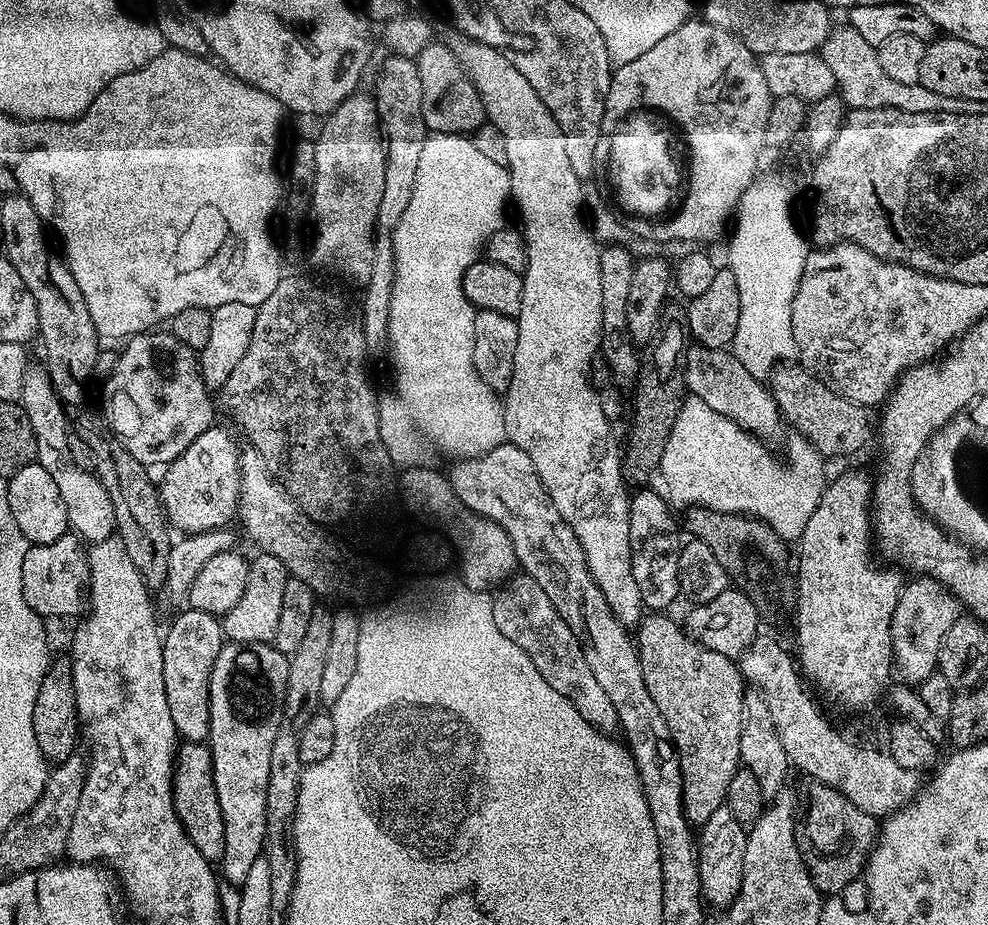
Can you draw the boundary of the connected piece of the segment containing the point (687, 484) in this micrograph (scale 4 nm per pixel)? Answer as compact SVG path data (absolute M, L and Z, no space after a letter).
M688 398L683 401L677 420L665 442L658 476L664 479L664 484L668 487L667 499L676 510L703 506L712 508L715 512L735 512L750 516L769 526L775 525L775 520L803 522L810 518L810 514L814 514L814 506L818 506L824 493L826 460L803 436L796 434L793 437L788 444L788 461L783 468L756 437L742 431L730 418L719 416L717 412L710 410L710 406L706 406L701 400Z

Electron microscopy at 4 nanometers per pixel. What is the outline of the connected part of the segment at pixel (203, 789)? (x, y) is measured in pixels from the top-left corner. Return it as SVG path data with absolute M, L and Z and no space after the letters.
M207 743L179 745L176 753L176 771L172 773L172 805L182 822L190 842L198 846L202 858L219 862L226 850L226 826L218 806L218 790L214 790L214 762Z

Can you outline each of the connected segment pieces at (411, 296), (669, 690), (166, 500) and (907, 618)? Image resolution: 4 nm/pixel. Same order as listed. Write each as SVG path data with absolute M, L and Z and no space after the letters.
M434 132L424 137L410 204L392 232L396 269L386 349L392 359L392 384L396 387L400 408L381 407L379 414L380 437L393 465L415 465L424 448L433 448L451 458L467 458L486 454L507 441L501 401L497 393L482 382L478 370L474 370L472 355L477 309L465 298L460 283L466 269L481 255L488 239L505 227L504 207L509 207L511 190L507 167L485 158L467 135Z
M668 614L645 615L635 629L634 643L642 666L642 682L646 682L646 690L650 690L654 706L658 706L662 718L666 720L666 726L672 735L672 744L680 759L680 770L684 779L684 813L689 824L699 826L706 822L706 818L710 818L710 814L714 814L714 810L725 807L730 778L734 778L734 774L742 767L739 742L744 720L744 675L740 673L737 661L726 658L726 654L714 654L714 650L706 650L706 646L693 640Z
M213 426L208 428L182 453L179 458L163 469L164 477L158 480L160 506L164 509L167 523L180 534L210 532L216 529L227 529L238 516L240 507L240 457L242 448L224 428Z
M917 575L903 585L898 606L894 606L894 614L890 622L890 638L892 639L892 659L897 673L905 676L907 683L918 686L938 668L938 654L942 646L942 638L961 619L961 605L955 596L943 584L933 580L931 576Z

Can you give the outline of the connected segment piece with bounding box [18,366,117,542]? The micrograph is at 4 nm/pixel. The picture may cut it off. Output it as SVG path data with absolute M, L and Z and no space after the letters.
M29 366L26 378L22 378L22 394L18 401L30 418L30 426L34 429L36 439L35 463L42 466L54 478L58 490L62 493L62 502L66 502L68 526L81 541L95 542L107 540L117 531L114 518L114 502L110 502L110 494L106 494L106 486L91 471L78 466L74 462L74 454L70 454L70 416L66 411L58 393L54 390L52 379L43 367Z

